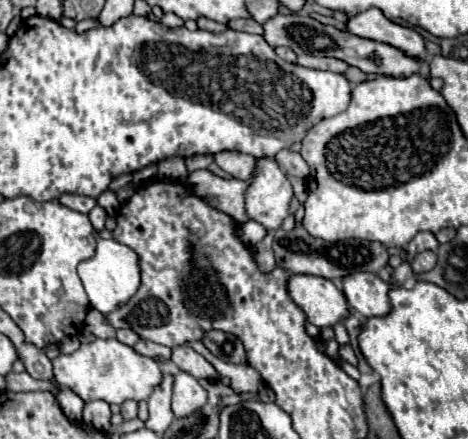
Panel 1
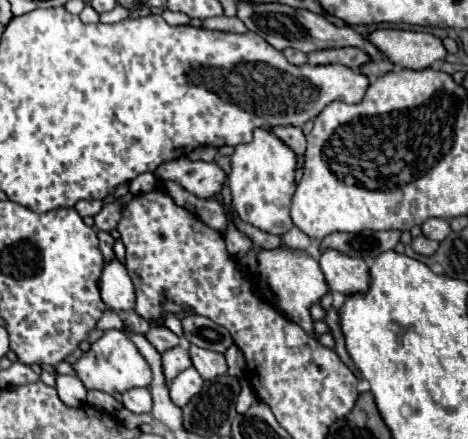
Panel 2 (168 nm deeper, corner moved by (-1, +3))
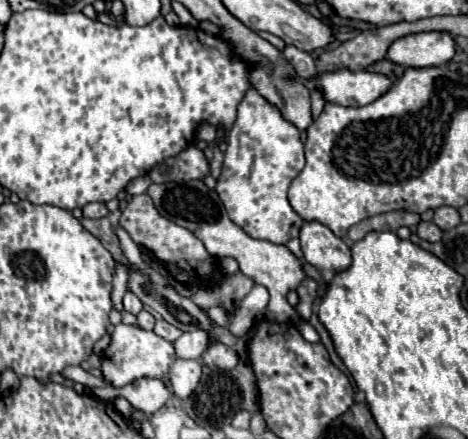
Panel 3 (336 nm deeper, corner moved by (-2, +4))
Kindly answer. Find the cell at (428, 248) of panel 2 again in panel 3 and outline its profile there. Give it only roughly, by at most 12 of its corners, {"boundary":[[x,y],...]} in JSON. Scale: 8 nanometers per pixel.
{"boundary":[[418,223],[418,237],[430,243],[442,239],[442,231],[430,223]]}

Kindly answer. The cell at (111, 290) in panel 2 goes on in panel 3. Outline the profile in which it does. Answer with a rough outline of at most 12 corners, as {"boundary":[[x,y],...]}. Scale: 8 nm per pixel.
{"boundary":[[132,291],[124,295],[124,307],[138,315],[142,311],[140,299]]}

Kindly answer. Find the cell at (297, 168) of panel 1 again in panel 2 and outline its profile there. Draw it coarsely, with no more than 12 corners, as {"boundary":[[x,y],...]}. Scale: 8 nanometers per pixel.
{"boundary":[[275,126],[279,136],[297,154],[305,154],[305,134],[299,126]]}

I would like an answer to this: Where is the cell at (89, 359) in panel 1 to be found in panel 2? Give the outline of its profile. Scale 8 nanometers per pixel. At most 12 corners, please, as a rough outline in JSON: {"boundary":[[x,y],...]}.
{"boundary":[[123,330],[73,364],[85,388],[125,392],[151,368]]}

